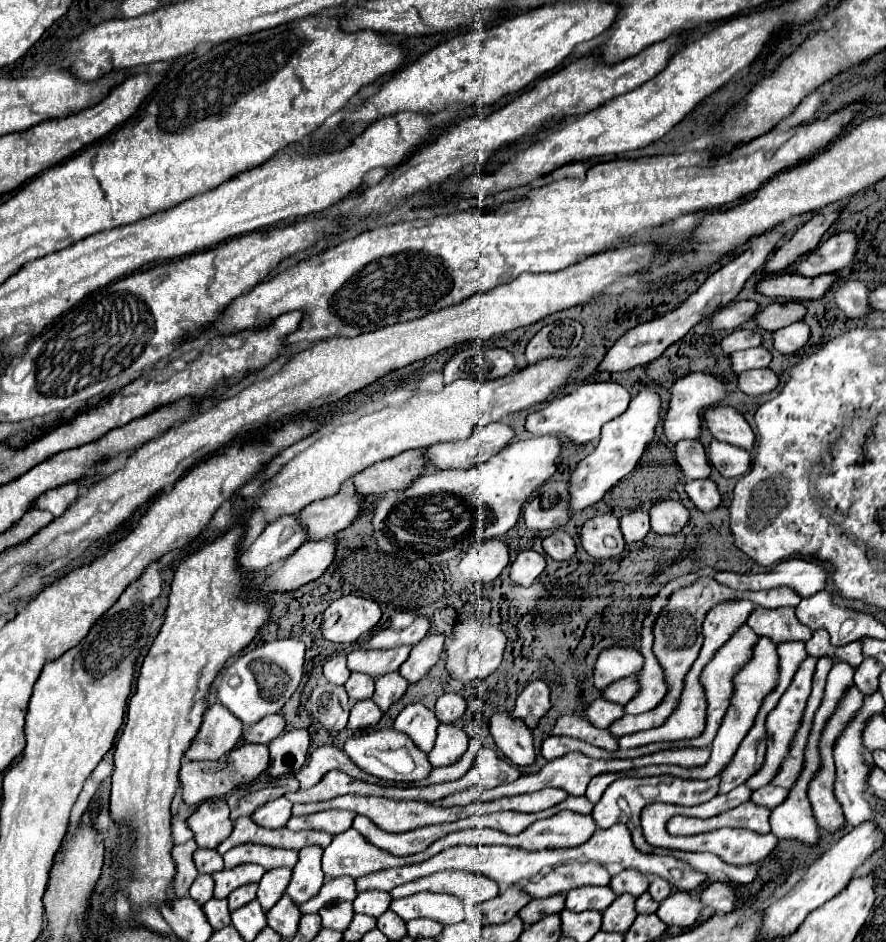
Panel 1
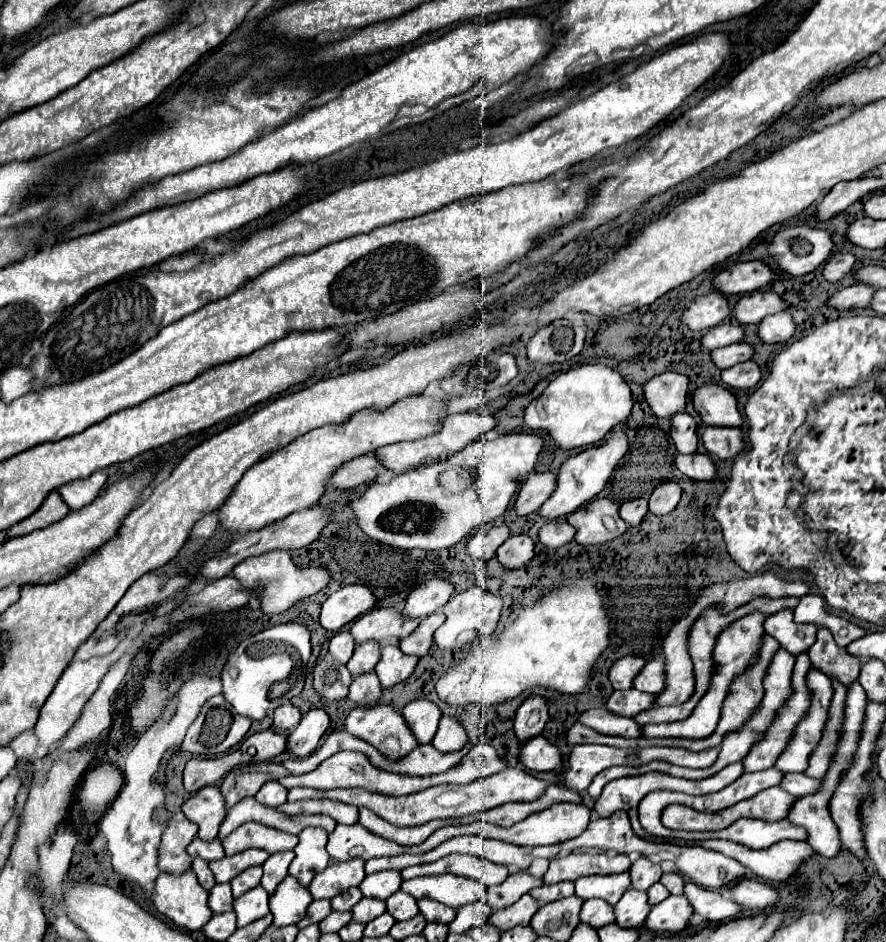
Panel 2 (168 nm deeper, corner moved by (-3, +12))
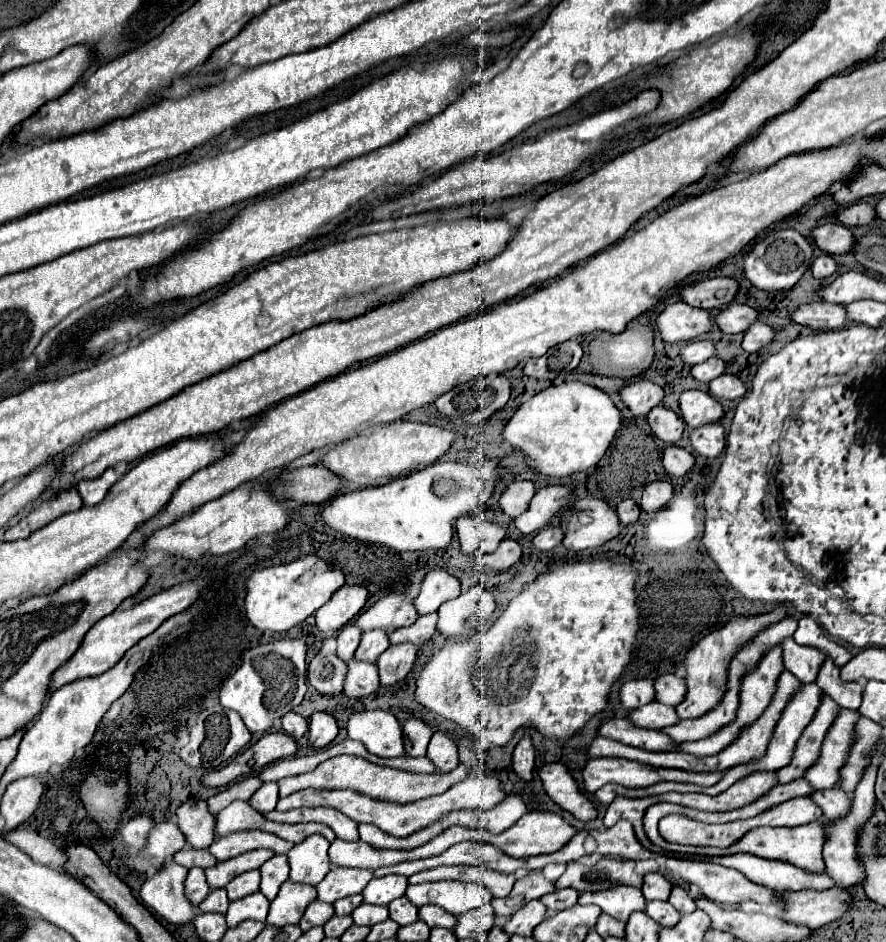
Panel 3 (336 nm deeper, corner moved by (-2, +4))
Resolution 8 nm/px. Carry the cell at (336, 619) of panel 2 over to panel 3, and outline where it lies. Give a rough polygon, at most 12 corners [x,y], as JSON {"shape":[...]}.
{"shape":[[343,585],[315,613],[317,629],[337,633],[359,615],[365,587]]}

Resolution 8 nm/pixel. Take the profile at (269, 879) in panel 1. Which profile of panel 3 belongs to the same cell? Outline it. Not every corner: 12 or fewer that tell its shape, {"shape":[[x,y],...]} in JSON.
{"shape":[[287,855],[261,865],[261,893],[273,901],[289,879]]}

